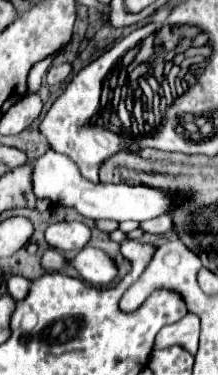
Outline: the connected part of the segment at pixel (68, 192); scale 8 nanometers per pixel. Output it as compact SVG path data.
M47 150L39 160L35 160L33 164L33 190L39 198L49 198L53 204L61 204L61 206L69 206L75 208L79 214L83 214L85 218L93 218L93 220L137 220L137 222L145 222L145 220L153 220L161 214L171 214L177 206L179 200L187 200L193 194L189 190L165 190L165 188L155 188L155 186L129 186L129 184L91 184L89 180L85 180L77 166L63 154L55 152L55 150Z

